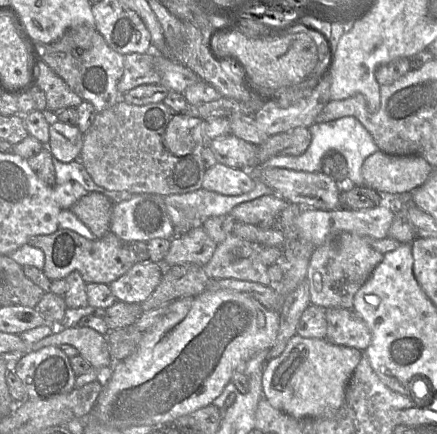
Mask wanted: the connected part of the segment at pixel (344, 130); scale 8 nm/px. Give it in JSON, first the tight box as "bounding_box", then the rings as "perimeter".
{"bounding_box":[257,116,379,185],"perimeter":[[[345,116],[326,123],[314,123],[309,127],[312,140],[307,150],[299,156],[277,155],[267,161],[257,164],[257,167],[285,168],[295,171],[321,172],[322,158],[328,150],[341,153],[348,168],[348,181],[351,185],[366,185],[361,174],[364,160],[379,150],[371,134],[352,116]]]}

